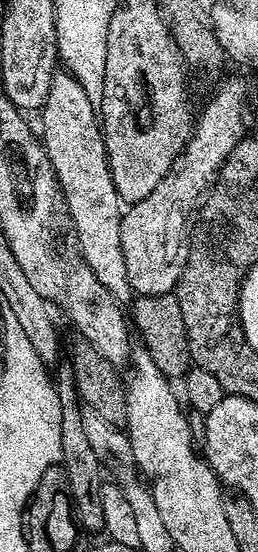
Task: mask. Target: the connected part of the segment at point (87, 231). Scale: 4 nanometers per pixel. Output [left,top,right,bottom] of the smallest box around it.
[39,68,131,303]

